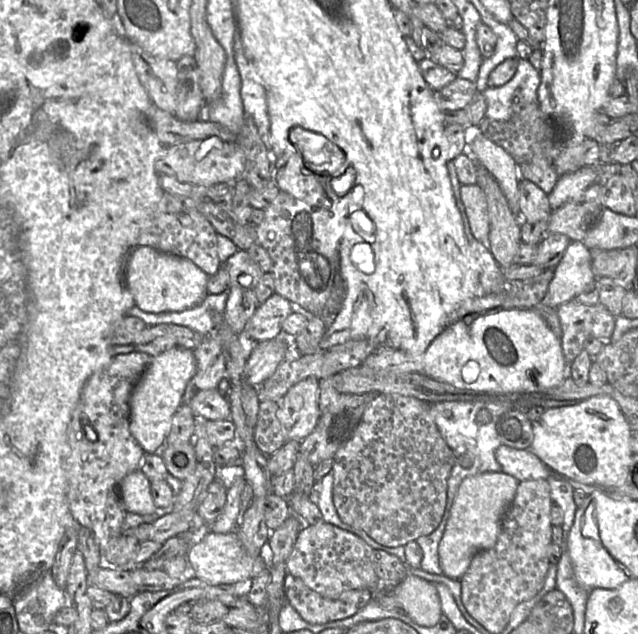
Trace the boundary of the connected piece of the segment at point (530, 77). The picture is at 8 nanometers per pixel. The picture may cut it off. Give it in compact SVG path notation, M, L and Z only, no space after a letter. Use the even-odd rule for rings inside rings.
M518 60L514 76L502 86L486 87L481 95L486 101L485 118L507 121L520 108L538 103L540 72L529 60Z

